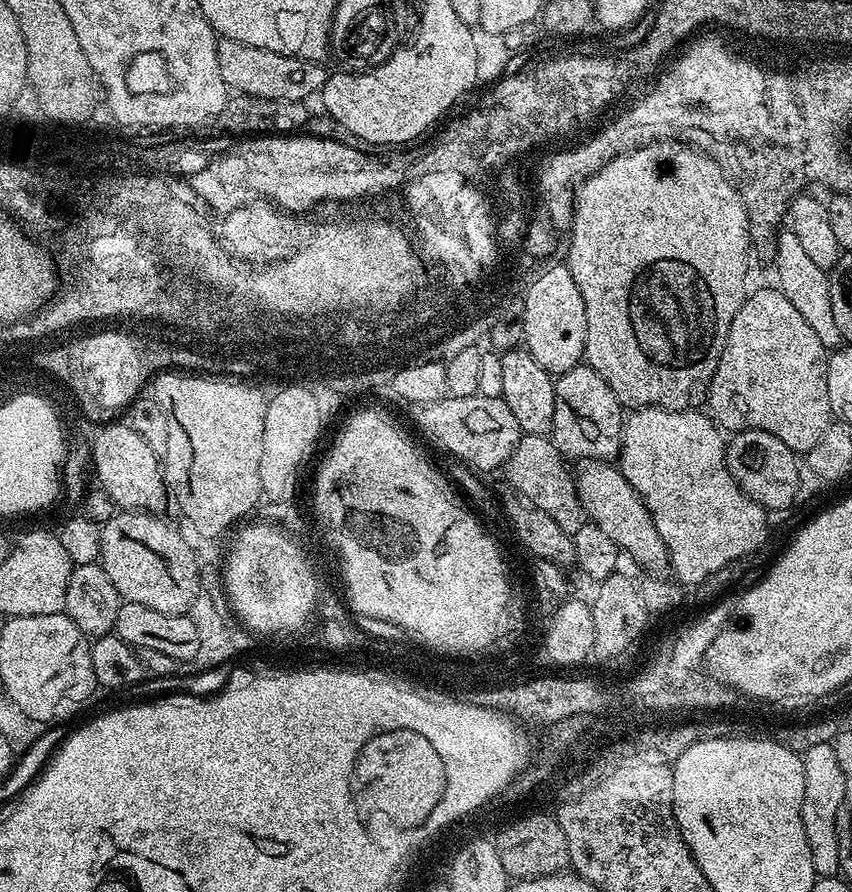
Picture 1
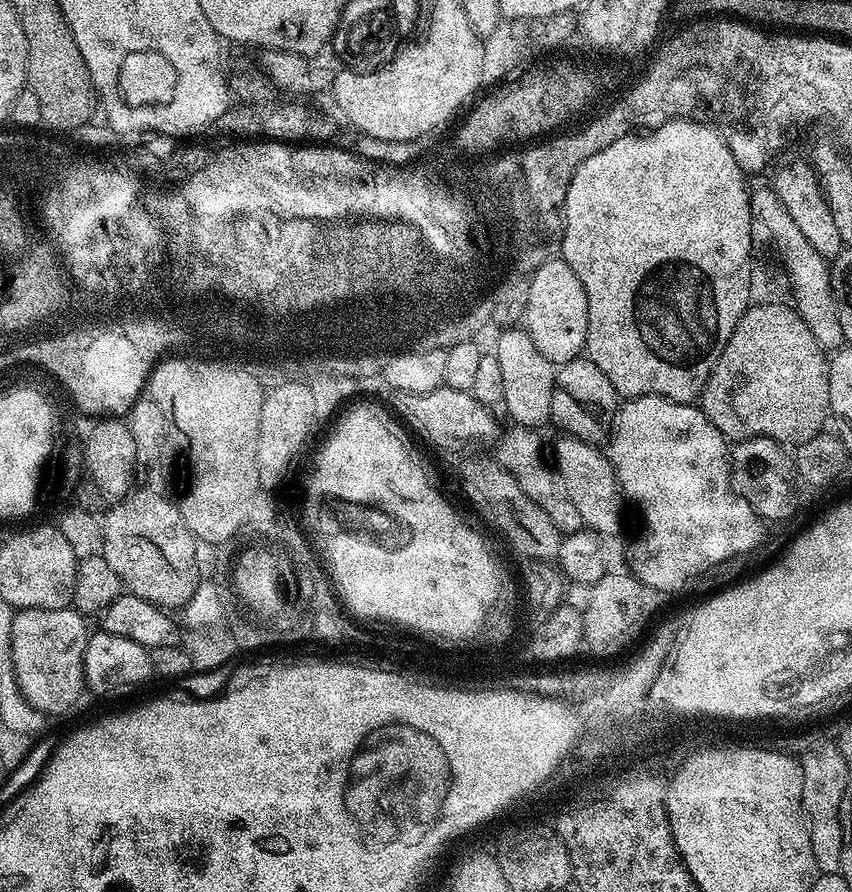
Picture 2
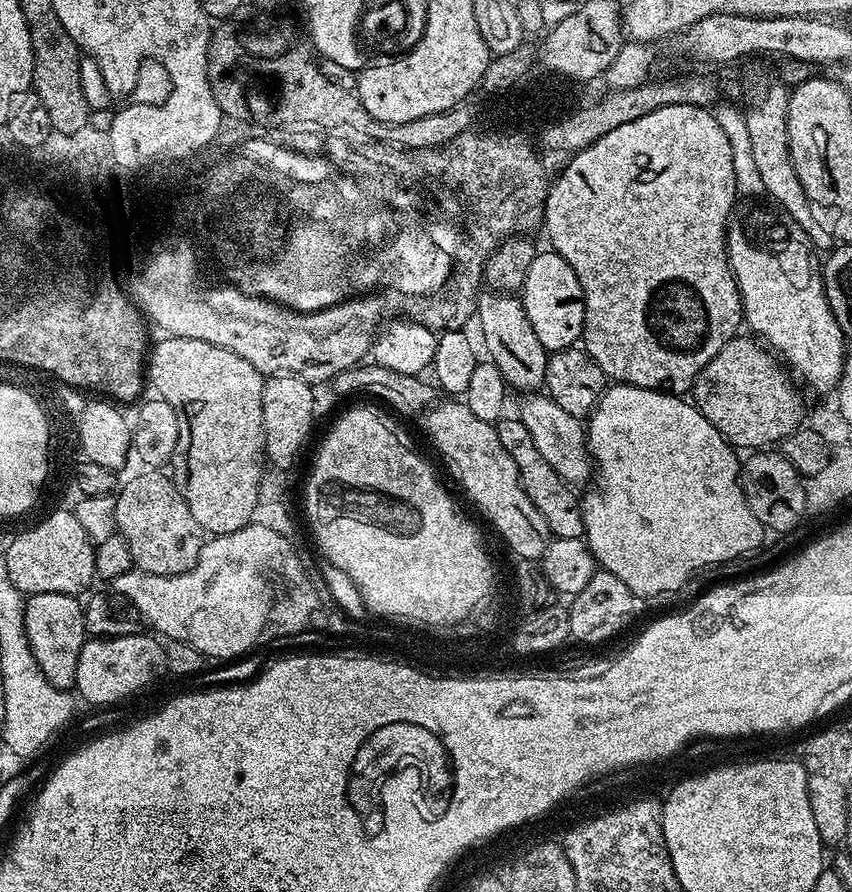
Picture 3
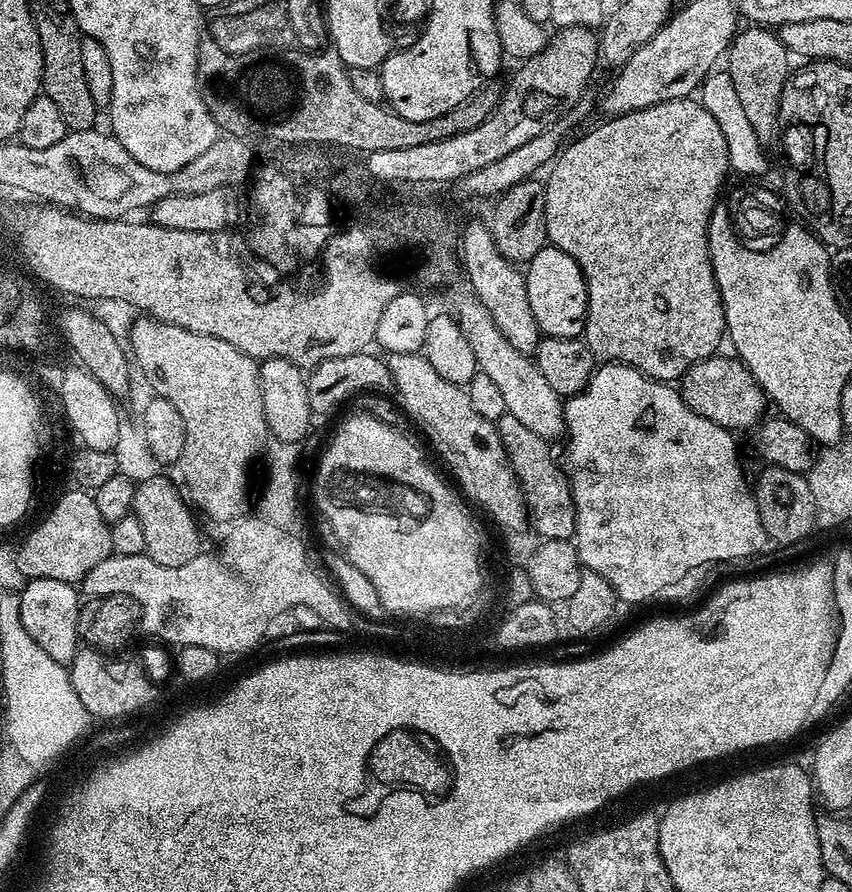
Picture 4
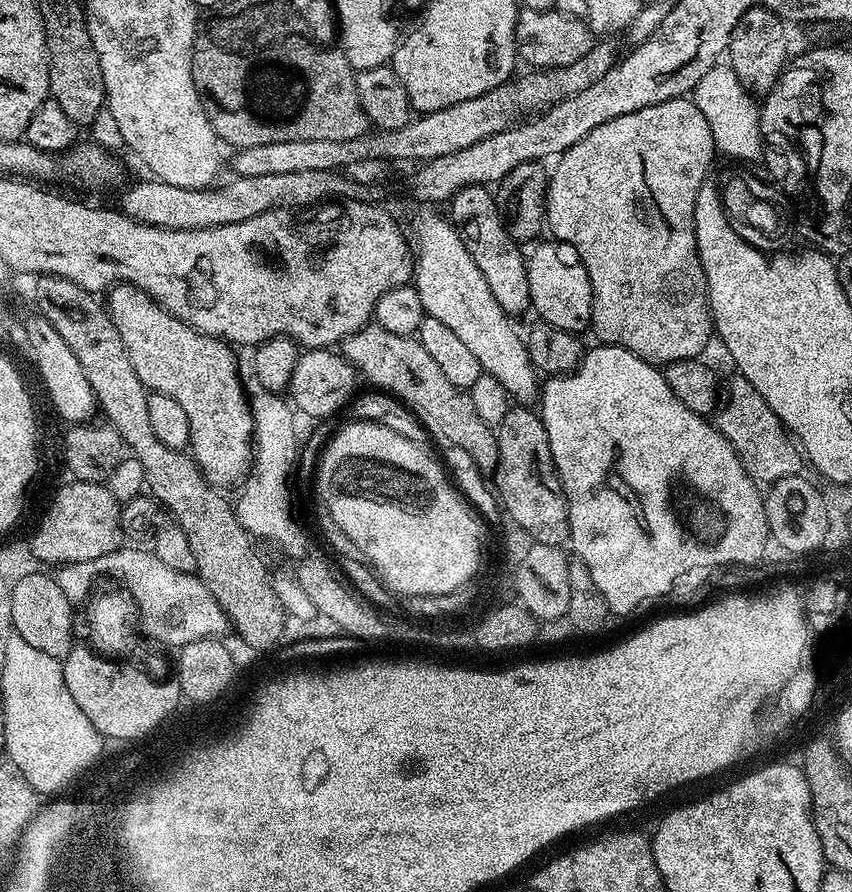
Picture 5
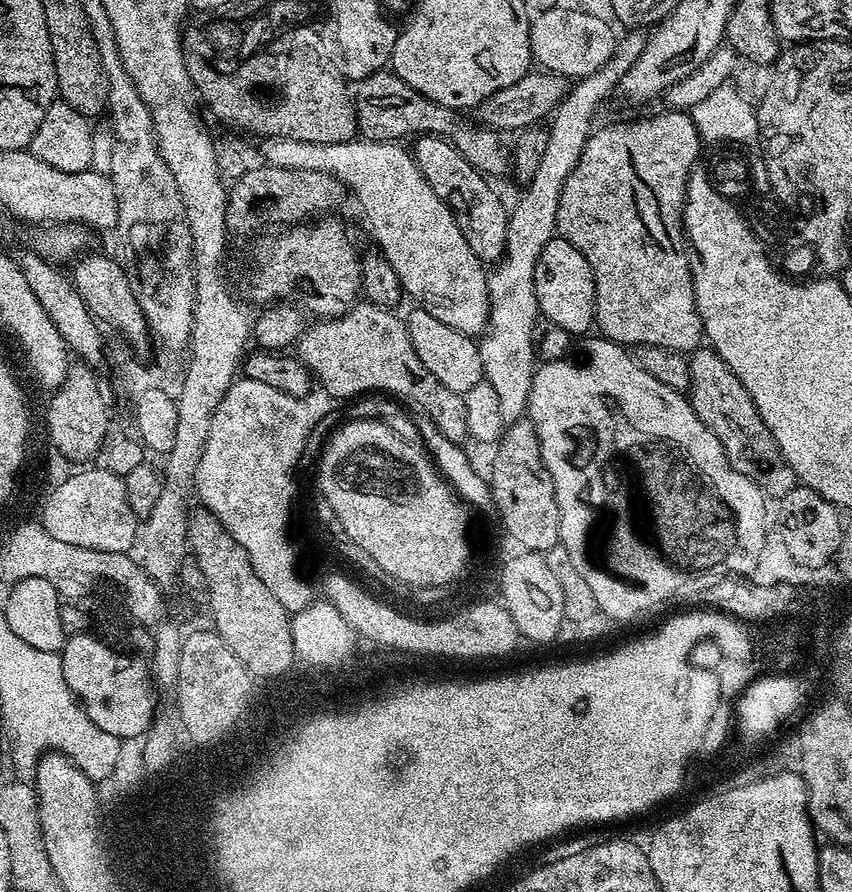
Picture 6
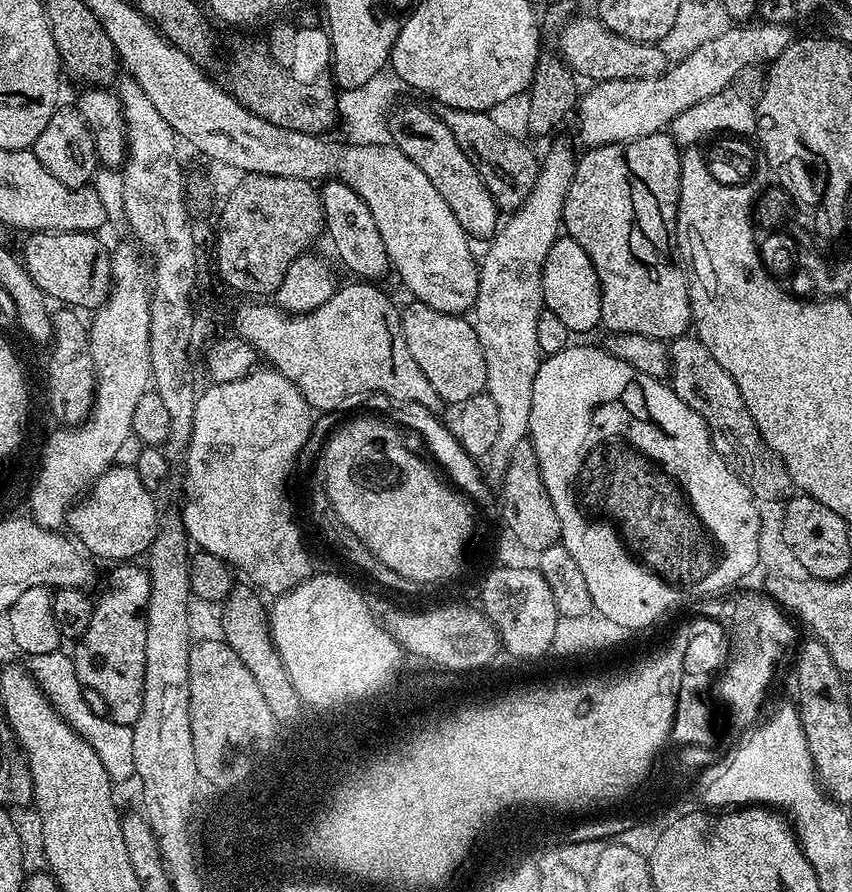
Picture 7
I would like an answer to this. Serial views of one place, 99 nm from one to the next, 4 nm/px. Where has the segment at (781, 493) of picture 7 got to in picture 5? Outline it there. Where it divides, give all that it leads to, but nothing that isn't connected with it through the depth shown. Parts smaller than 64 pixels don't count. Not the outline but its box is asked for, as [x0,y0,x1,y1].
[714,374,806,486]

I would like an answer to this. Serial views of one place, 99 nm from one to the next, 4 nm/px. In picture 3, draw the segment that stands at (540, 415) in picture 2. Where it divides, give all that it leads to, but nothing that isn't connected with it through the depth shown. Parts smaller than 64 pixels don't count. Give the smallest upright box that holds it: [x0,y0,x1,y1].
[478,290,549,394]

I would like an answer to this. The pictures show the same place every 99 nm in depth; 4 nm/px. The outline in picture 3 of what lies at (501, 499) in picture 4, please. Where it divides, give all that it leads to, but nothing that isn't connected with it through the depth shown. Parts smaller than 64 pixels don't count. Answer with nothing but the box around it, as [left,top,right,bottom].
[422,398,553,562]

